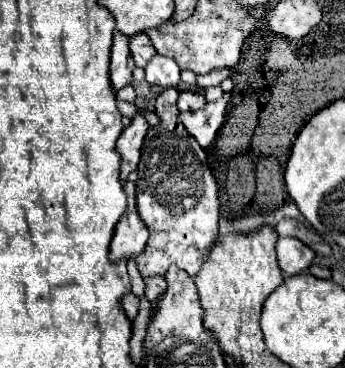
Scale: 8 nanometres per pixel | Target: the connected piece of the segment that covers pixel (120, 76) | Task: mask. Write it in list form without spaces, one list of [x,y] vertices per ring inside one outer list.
[[[116,32],[114,34],[114,44],[112,44],[112,54],[110,54],[110,78],[112,78],[112,90],[120,90],[128,84],[132,84],[132,74],[130,70],[134,68],[130,50],[128,50],[128,36]]]

